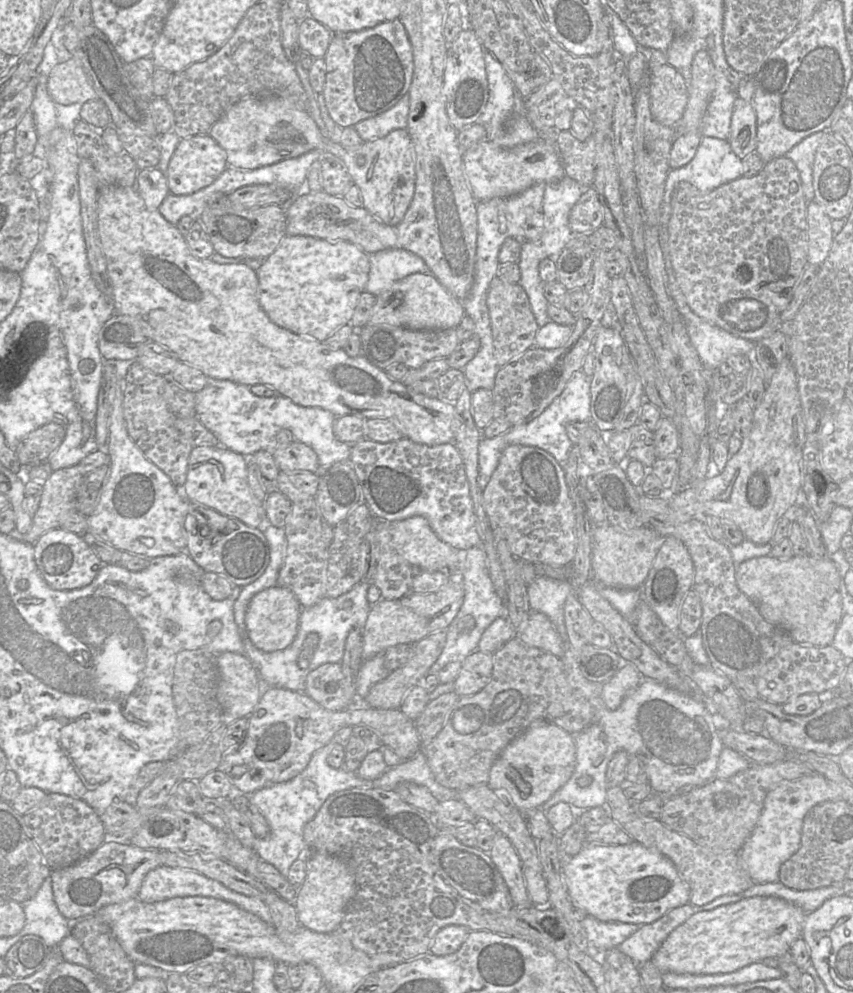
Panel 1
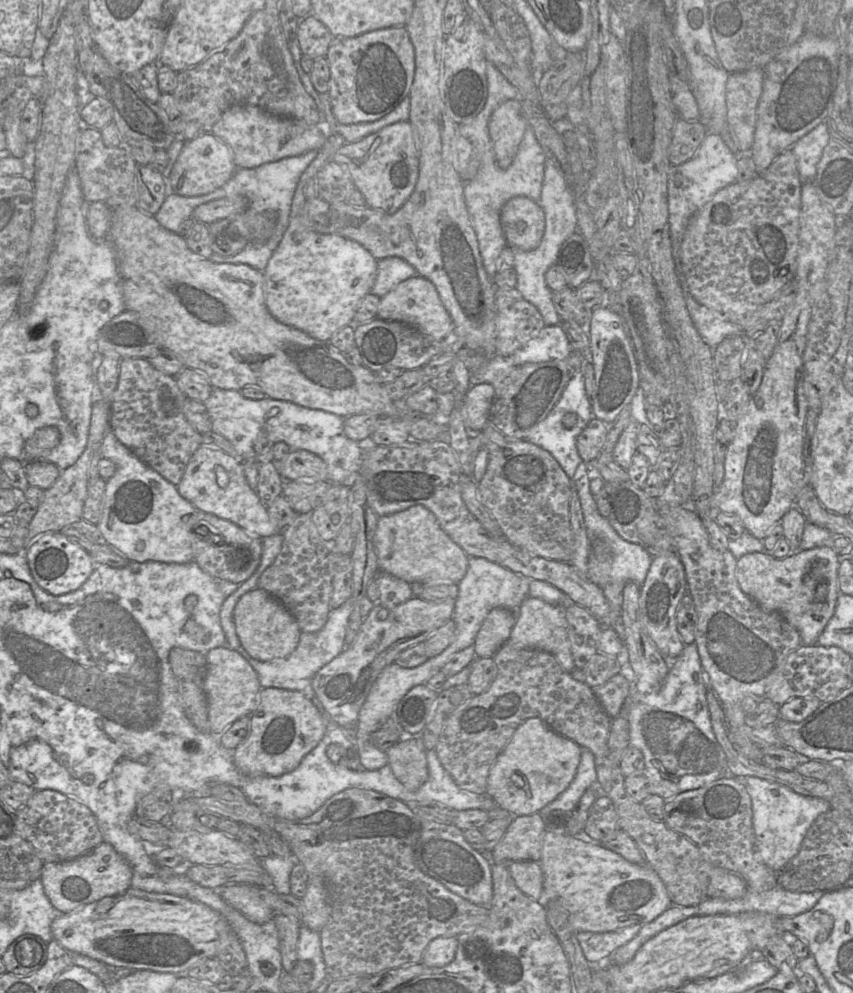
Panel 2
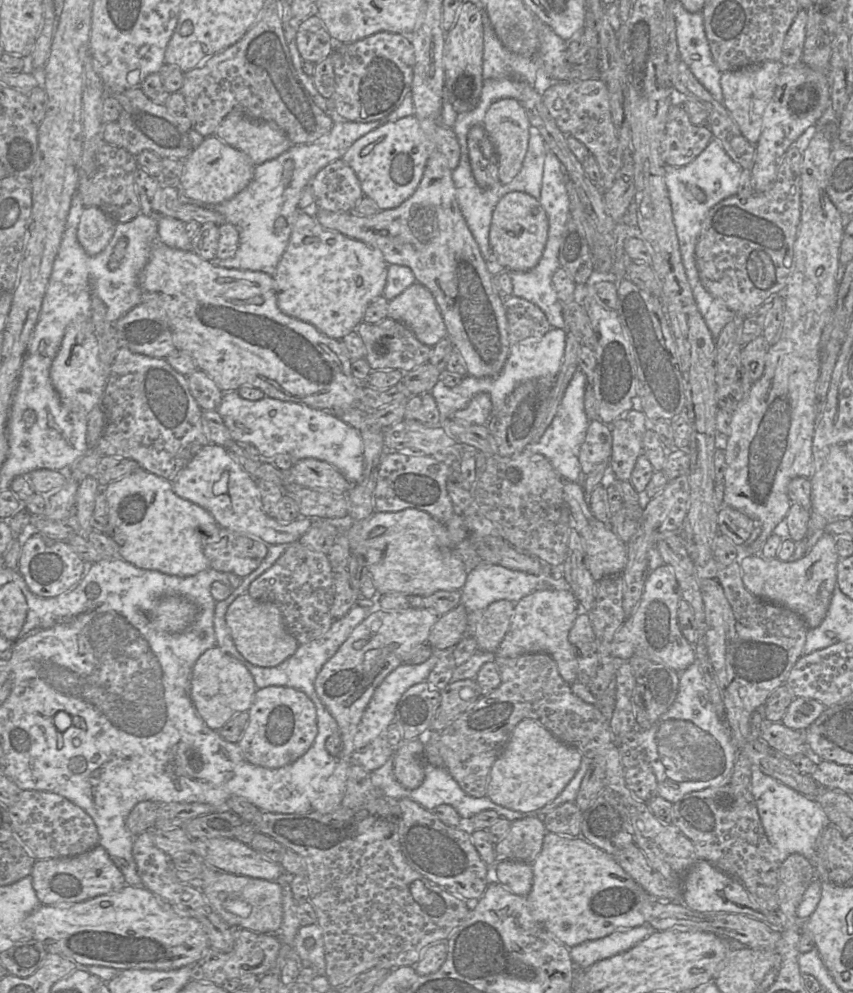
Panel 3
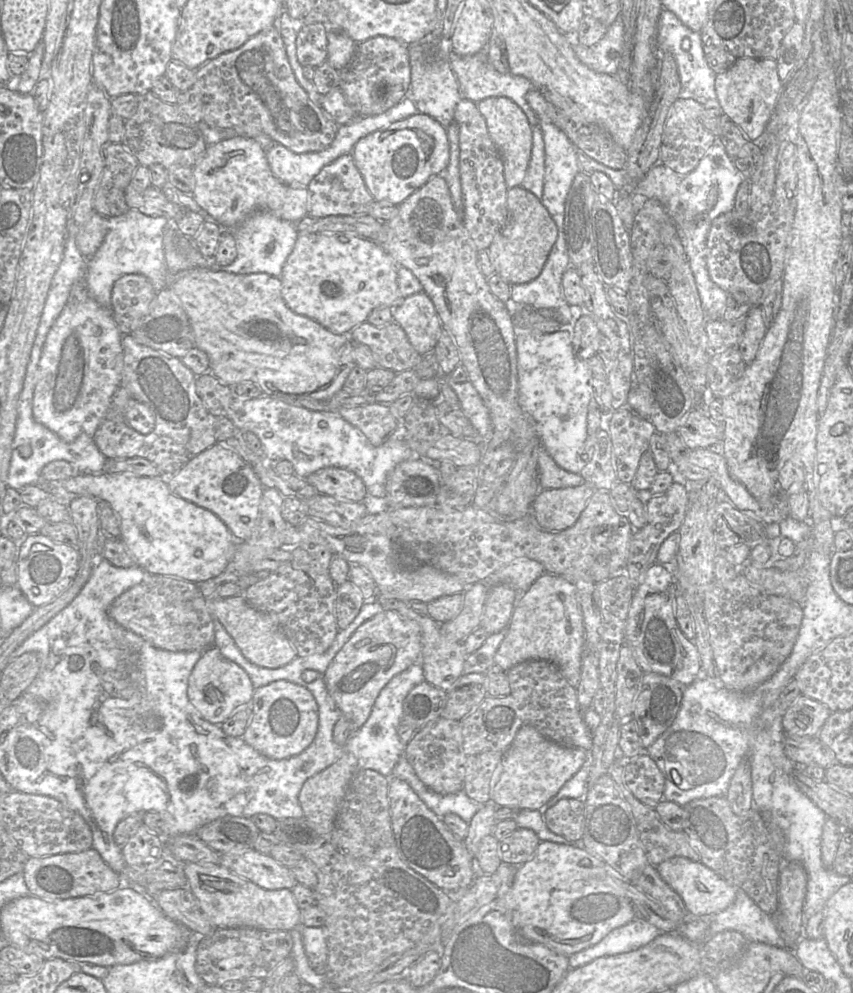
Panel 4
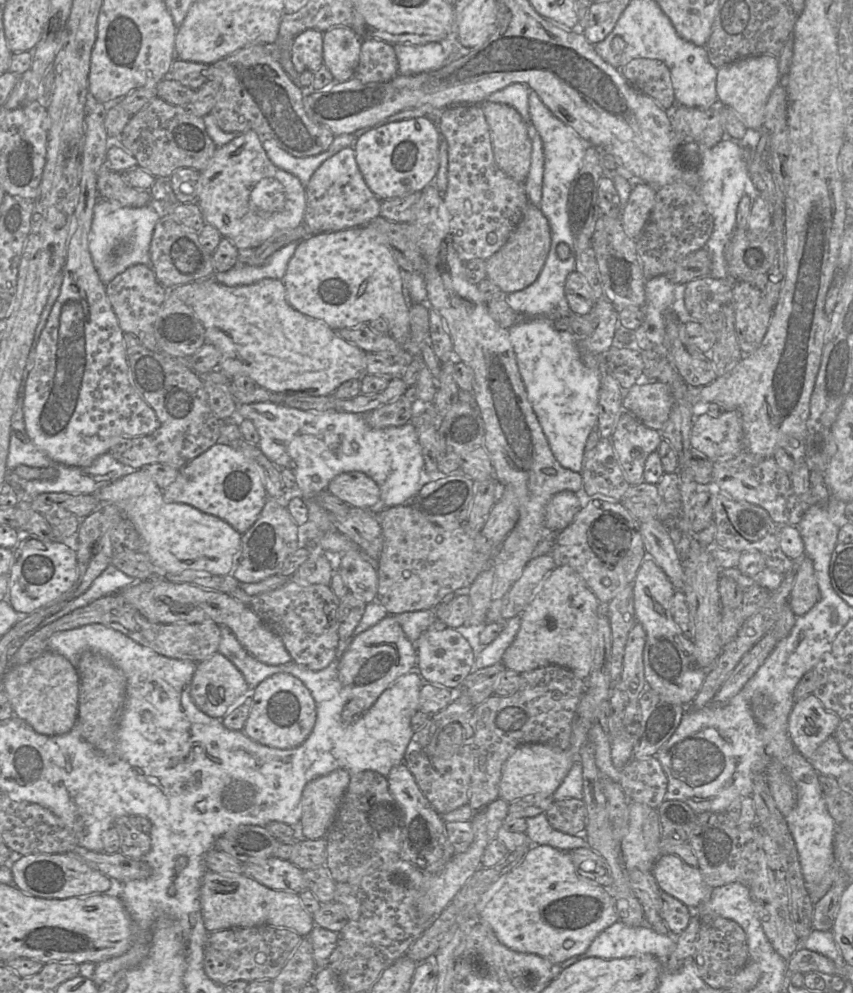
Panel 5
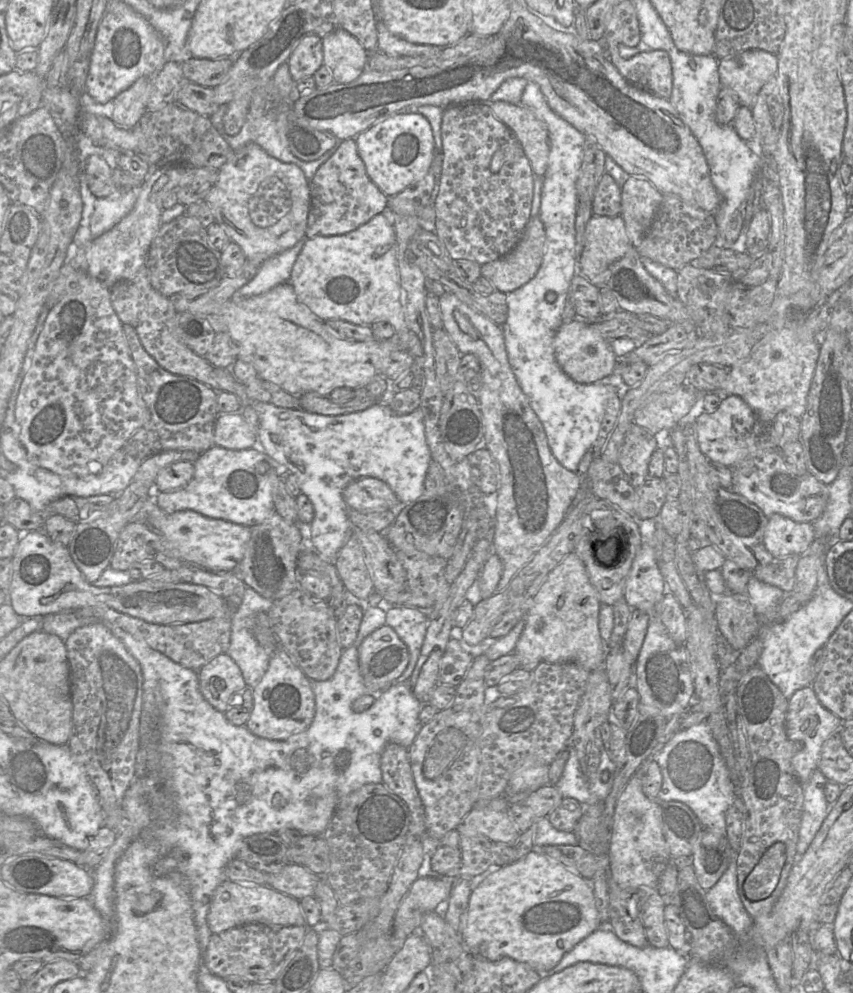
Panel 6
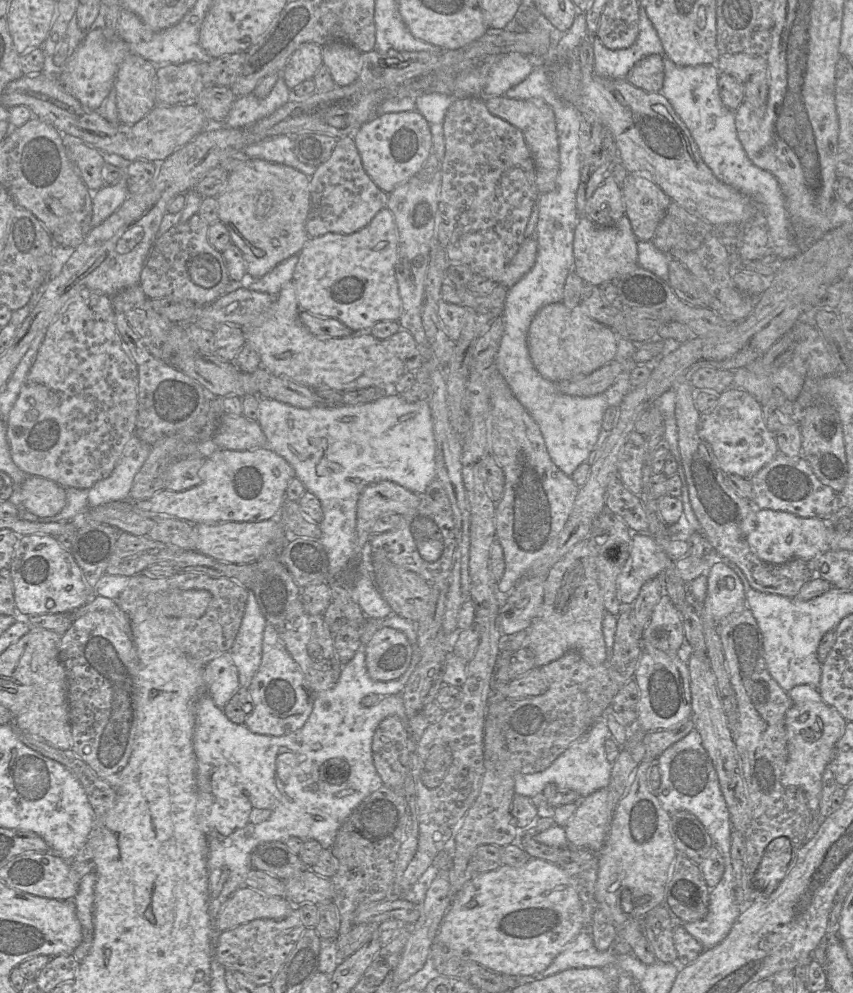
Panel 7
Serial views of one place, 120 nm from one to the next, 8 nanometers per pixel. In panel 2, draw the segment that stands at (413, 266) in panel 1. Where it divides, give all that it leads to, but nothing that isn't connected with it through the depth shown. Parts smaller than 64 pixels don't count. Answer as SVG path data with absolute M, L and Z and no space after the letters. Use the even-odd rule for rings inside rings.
M400 257L377 260L377 275L371 293L382 298L402 281L417 275L415 268Z

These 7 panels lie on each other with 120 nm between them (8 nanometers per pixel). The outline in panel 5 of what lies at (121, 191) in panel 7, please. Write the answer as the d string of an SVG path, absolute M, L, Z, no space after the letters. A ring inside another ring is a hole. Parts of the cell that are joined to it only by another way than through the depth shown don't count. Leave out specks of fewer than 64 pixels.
M98 199L94 206L91 230L88 236L89 252L100 280L107 285L127 268L144 264L151 266L150 245L156 223L163 213L157 205L127 207L120 202Z

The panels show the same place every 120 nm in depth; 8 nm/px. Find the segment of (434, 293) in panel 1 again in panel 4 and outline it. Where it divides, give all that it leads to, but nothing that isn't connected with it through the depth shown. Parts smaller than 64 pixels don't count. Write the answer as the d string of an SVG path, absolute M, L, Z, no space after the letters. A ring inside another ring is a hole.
M424 291L401 299L392 307L392 316L419 354L434 349L442 324L432 300Z

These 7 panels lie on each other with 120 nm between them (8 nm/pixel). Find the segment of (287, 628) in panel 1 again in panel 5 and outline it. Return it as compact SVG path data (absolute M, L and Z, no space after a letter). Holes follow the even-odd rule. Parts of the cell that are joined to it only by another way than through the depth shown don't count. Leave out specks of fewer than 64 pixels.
M156 577L136 581L120 592L150 622L162 624L215 622L227 626L241 645L259 661L268 665L281 665L292 661L281 638L250 607L234 599L230 594Z

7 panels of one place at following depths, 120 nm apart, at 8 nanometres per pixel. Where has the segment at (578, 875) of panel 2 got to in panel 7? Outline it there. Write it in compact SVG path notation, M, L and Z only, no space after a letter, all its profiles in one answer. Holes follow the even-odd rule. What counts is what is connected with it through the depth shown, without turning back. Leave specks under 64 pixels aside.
M530 858L523 865L501 865L467 881L454 895L437 937L452 951L493 972L531 976L543 972L584 929L573 880L560 866Z

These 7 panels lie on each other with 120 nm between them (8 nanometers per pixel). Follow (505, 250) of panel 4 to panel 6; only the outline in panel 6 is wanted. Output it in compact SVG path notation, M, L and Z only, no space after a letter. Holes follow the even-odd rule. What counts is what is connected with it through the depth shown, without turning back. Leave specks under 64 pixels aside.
M539 216L530 217L516 246L505 256L481 265L481 275L498 291L510 293L520 288L539 270L545 239L545 228Z

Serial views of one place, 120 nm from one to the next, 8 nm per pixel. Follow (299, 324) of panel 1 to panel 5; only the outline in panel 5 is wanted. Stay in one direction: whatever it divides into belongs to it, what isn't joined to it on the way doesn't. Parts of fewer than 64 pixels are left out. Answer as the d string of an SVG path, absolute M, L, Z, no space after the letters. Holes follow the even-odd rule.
M365 224L340 231L308 235L300 240L281 280L288 303L297 311L323 320L334 330L352 328L383 317L388 322L389 334L407 351L407 342L411 337L411 299L403 282L403 271L395 261L385 237L371 224Z

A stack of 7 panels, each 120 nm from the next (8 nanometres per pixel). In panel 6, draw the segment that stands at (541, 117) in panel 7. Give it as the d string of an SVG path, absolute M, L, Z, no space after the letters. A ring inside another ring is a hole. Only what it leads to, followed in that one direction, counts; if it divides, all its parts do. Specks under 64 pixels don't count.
M506 101L485 103L495 117L515 135L530 162L534 176L543 177L548 167L549 138L543 121L522 104Z

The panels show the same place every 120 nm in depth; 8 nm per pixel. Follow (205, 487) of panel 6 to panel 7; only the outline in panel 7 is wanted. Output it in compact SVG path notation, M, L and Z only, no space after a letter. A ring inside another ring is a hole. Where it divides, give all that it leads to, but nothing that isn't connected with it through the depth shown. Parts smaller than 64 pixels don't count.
M269 447L251 450L218 449L205 458L199 470L200 483L184 491L175 492L162 489L152 497L135 502L144 511L170 515L191 524L222 523L222 522L262 522L276 519L286 498L289 482L296 477L289 462Z

